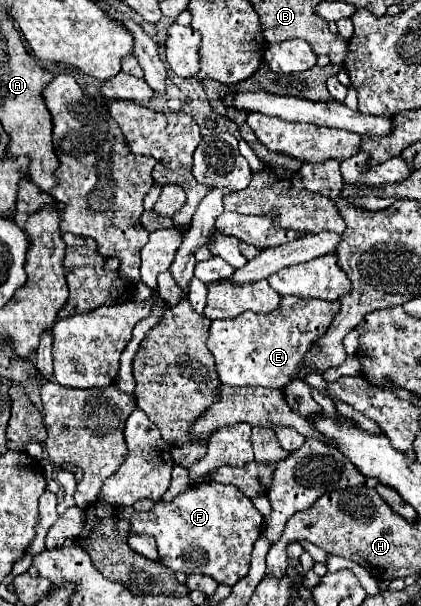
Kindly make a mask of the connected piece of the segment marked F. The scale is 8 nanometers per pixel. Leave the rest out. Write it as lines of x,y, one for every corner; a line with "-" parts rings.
215,481
195,483
173,501
159,501
151,511
133,513
131,517
131,533
155,537
159,563
187,575
211,575
227,585
235,585
247,575
251,549
261,529
263,515
255,509
253,501
233,485
219,485

